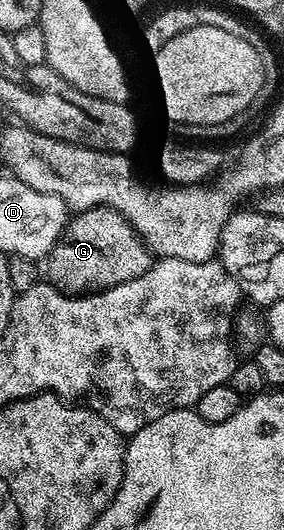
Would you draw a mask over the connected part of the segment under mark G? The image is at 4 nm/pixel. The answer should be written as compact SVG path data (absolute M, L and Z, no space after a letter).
M97 206L91 210L79 210L67 221L58 243L44 259L44 274L50 285L62 293L81 296L136 280L136 276L144 276L151 265L149 248L130 227L128 220L112 208Z

